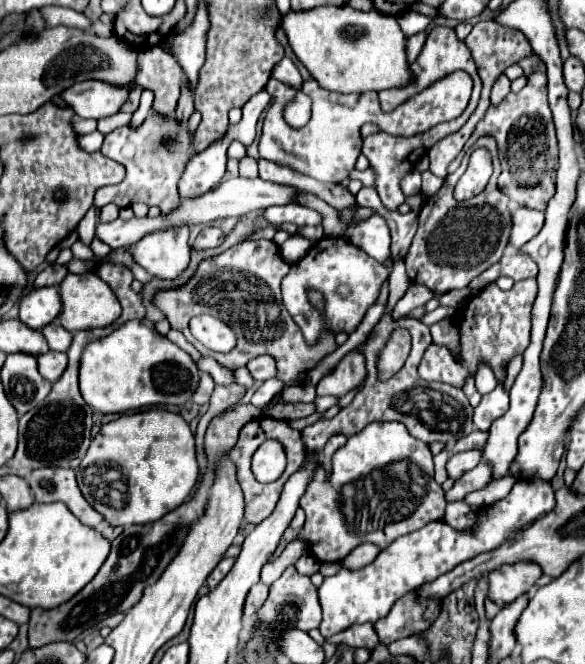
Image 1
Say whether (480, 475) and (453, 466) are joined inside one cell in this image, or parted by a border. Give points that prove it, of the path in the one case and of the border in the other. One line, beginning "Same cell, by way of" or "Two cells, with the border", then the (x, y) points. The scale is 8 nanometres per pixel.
Two cells, with the border (456, 480), (460, 479), (460, 477), (463, 477), (464, 473), (467, 473), (470, 469), (476, 467), (478, 463), (481, 463), (482, 459)

